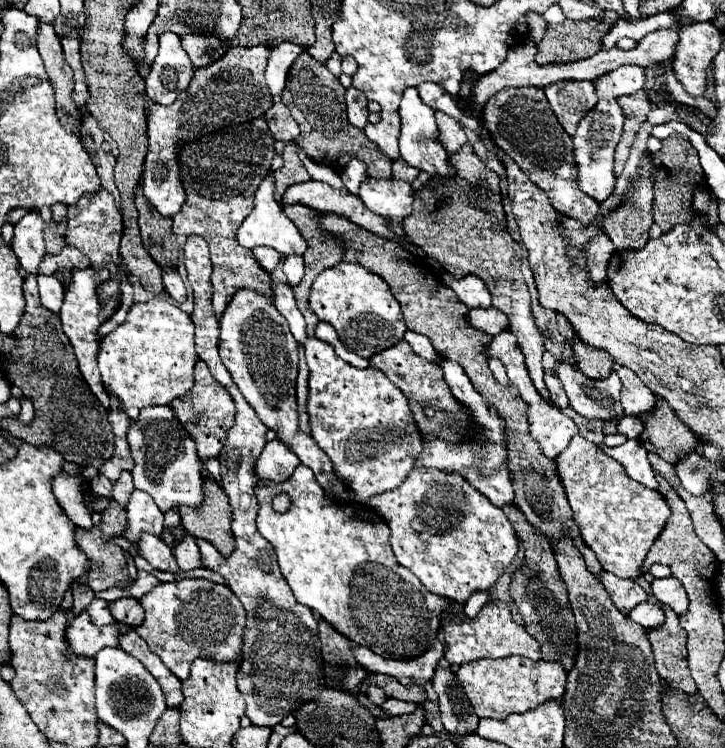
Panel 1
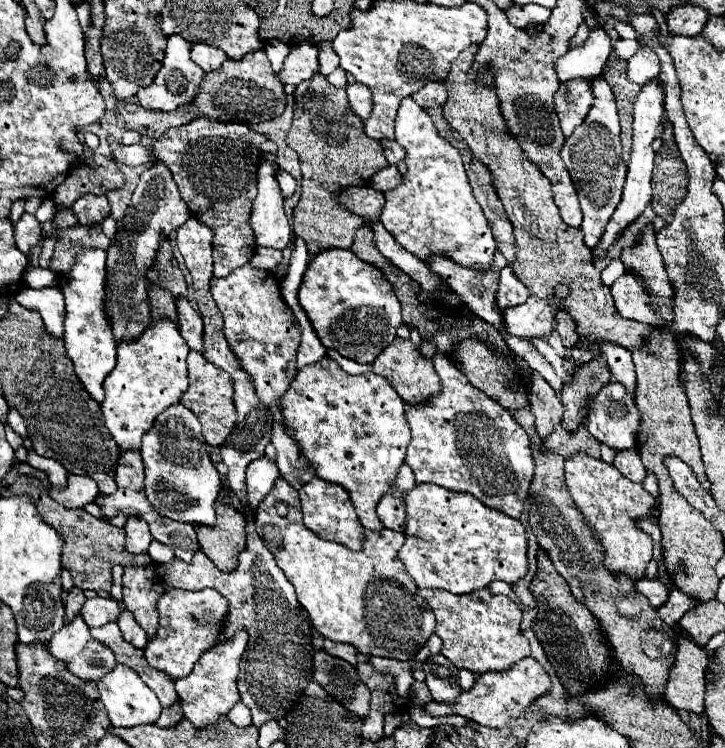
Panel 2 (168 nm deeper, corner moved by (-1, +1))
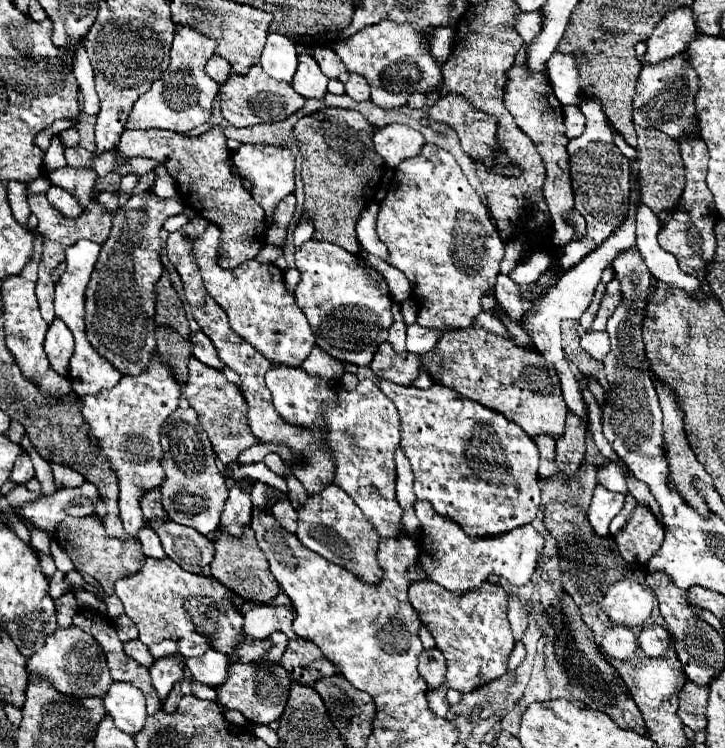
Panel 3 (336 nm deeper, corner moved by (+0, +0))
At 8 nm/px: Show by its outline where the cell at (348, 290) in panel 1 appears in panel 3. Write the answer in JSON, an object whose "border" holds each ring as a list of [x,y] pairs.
{"border":[[[308,240],[296,250],[300,282],[294,296],[312,326],[316,344],[330,356],[356,366],[370,364],[378,346],[388,338],[388,328],[394,322],[390,312],[392,298],[382,274],[362,264],[362,258],[330,242]]]}

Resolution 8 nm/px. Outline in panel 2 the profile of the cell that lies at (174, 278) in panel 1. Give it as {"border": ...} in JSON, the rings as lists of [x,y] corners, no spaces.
{"border":[[[177,297],[175,305],[177,305],[179,331],[183,333],[183,337],[187,339],[187,343],[195,351],[201,351],[203,349],[203,321],[201,321],[199,313],[193,311],[193,307],[191,307],[187,297]]]}

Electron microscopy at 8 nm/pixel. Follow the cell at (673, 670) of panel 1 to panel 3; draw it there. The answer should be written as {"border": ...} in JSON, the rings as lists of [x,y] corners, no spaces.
{"border":[[[686,682],[684,690],[678,696],[678,716],[684,726],[694,732],[706,728],[706,706],[708,706],[708,688],[694,686],[694,682]]]}

